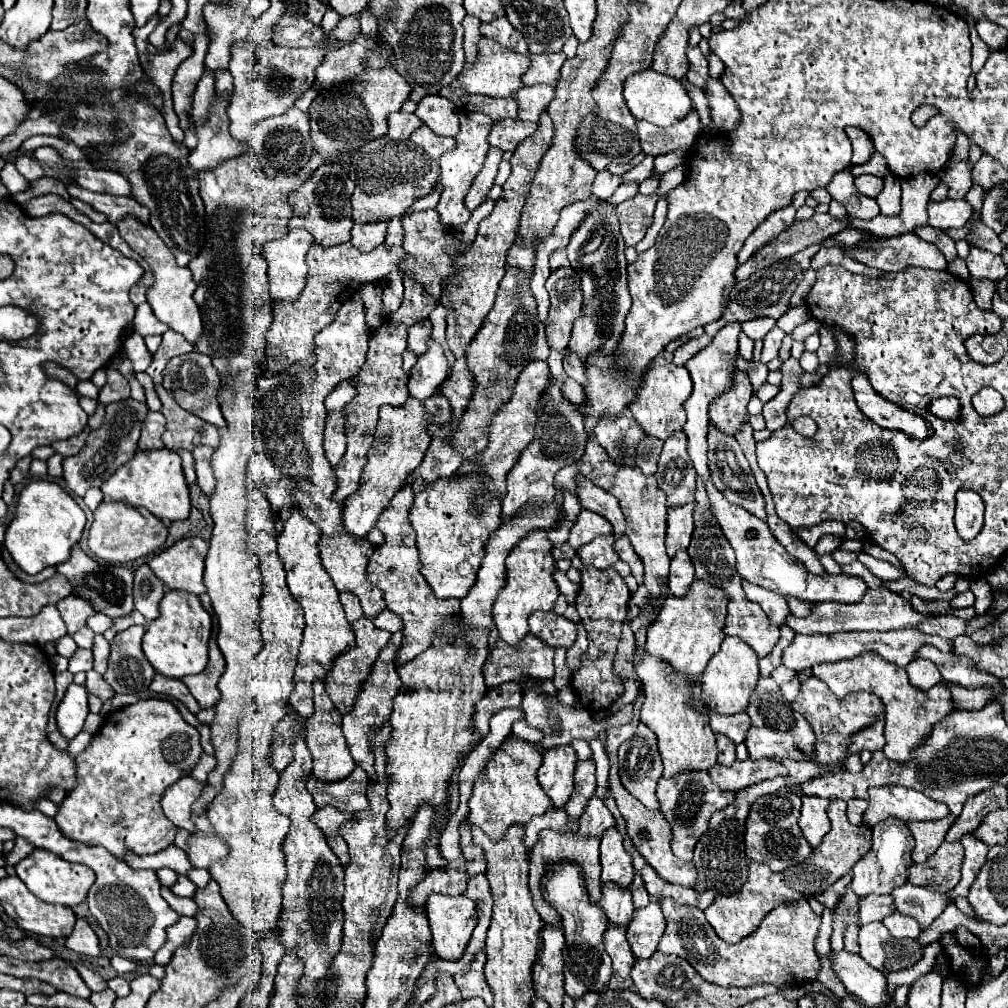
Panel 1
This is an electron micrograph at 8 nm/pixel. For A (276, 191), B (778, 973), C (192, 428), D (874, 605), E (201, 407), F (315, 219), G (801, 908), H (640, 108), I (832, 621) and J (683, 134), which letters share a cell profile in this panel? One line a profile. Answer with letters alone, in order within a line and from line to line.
A
B G
C
D I
E
F
H
J

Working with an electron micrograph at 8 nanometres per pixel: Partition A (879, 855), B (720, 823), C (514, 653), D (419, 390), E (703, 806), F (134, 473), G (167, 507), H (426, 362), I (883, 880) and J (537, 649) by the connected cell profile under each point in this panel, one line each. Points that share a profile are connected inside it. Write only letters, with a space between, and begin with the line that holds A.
A I
B
C J
D H
E
F G

